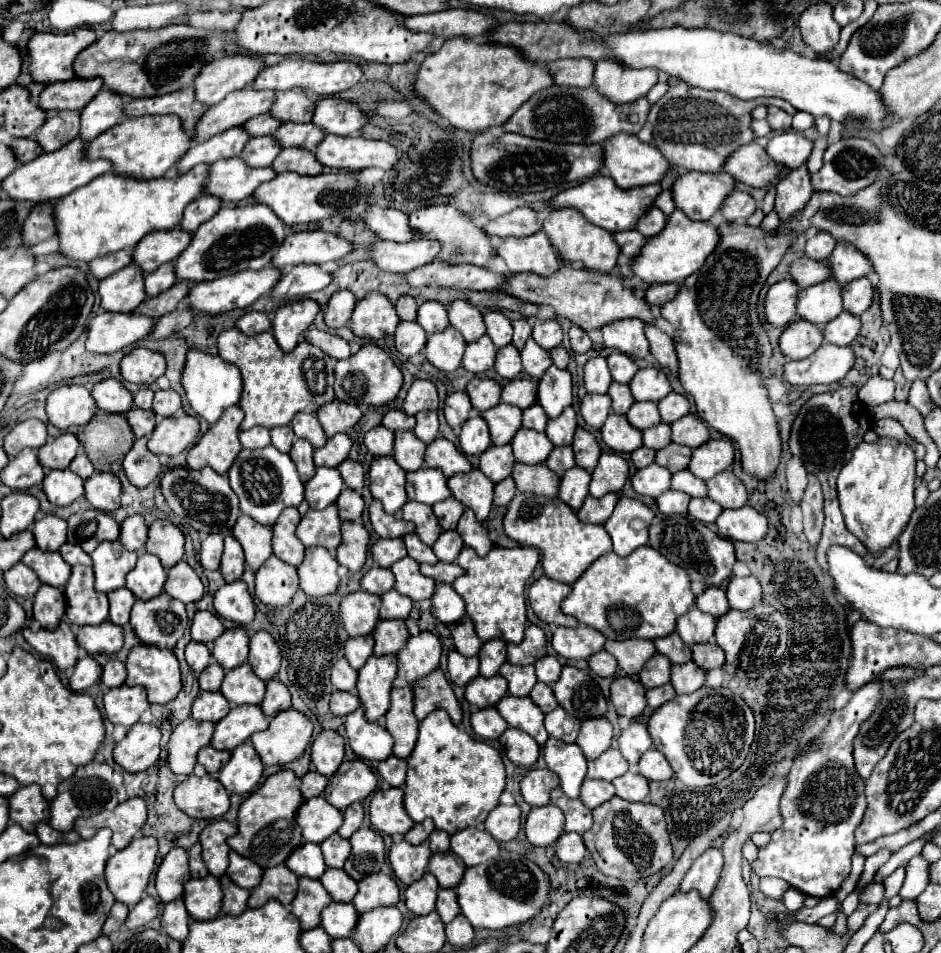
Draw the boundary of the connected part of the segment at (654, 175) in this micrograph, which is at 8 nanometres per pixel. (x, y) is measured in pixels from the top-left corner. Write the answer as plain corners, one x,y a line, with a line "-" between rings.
618,134
612,136
612,140
606,140
602,144
604,150
604,168
608,172
608,176
616,182
618,188
636,188
636,186
646,186
646,184
654,184
660,182
662,176
670,170
670,164
666,162
666,158
660,154
658,148
640,142
634,134

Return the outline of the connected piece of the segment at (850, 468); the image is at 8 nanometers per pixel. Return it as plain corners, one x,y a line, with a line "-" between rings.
880,438
874,444
862,442
852,460
838,474
838,500
848,530
866,544
872,558
878,558
904,532
914,512
914,450
892,438

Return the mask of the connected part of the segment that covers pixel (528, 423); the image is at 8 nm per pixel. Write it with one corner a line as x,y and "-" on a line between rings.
534,404
534,406
524,410
524,428
532,428
536,432
544,432
546,430
546,422
548,422
548,416
546,416
544,408
540,408
540,404

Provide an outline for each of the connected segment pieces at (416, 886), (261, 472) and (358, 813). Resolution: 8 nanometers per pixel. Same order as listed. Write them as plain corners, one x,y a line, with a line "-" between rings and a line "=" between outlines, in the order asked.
426,872
420,880
416,880
414,884
410,884
404,890
404,900
406,900
408,910
416,916
420,916
420,914
424,916
424,914
432,912
438,890
440,890
440,886
438,886
436,878
430,872
=
274,446
260,450
242,450
228,476
232,490
240,498
240,510
266,526
272,526
284,508
298,506
304,500
304,484
298,478
292,458
276,450
=
354,802
344,810
344,824
340,826
338,834
344,838
350,838
362,826
362,820
364,820
364,808
360,802

